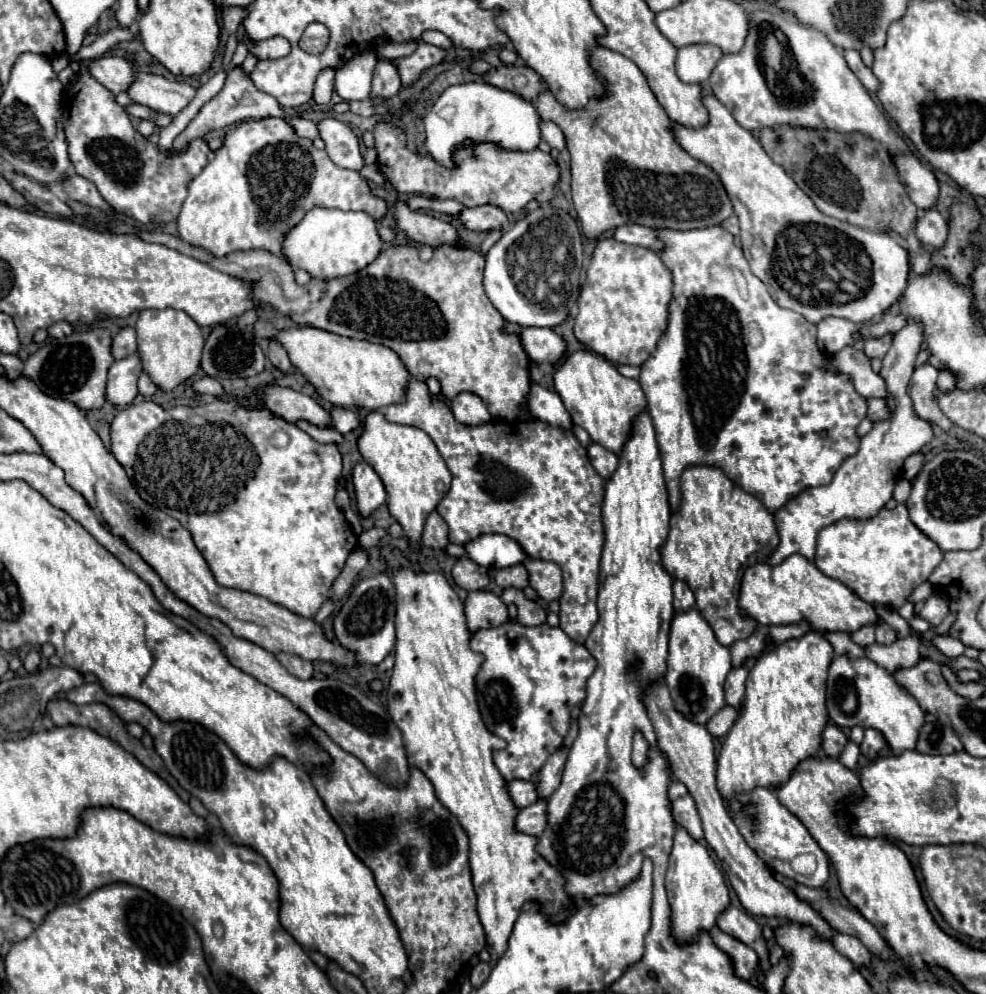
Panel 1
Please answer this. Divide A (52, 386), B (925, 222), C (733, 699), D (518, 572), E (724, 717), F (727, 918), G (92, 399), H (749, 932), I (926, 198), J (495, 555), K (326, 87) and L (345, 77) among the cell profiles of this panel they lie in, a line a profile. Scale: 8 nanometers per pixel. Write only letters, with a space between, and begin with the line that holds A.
A G
B
C
D
E
F H
I
J
K
L

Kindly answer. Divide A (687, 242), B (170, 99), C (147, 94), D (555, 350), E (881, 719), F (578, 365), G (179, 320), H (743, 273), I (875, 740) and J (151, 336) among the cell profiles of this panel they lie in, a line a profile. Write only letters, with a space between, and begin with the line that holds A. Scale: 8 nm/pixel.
A H
B C
D
E
F
G J
I

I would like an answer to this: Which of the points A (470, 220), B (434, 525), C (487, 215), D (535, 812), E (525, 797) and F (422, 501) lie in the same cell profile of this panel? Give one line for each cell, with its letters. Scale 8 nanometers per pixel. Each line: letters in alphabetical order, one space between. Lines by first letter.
A C
B
D
E
F

